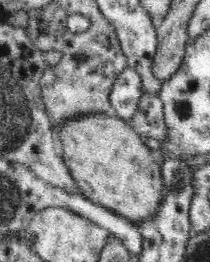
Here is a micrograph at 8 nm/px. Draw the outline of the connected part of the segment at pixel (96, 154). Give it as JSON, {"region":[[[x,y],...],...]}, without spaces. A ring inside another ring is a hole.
{"region":[[[90,113],[62,123],[54,134],[62,142],[62,159],[70,170],[72,179],[88,200],[138,225],[152,221],[158,215],[158,209],[165,197],[165,182],[160,162],[156,154],[146,146],[145,138],[138,135],[130,123],[116,115],[107,117],[106,113]]]}

